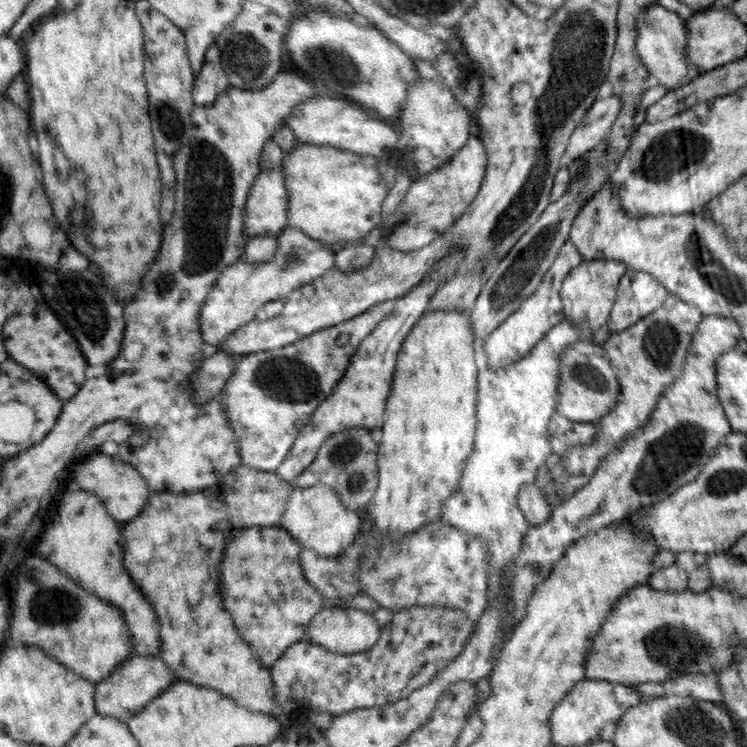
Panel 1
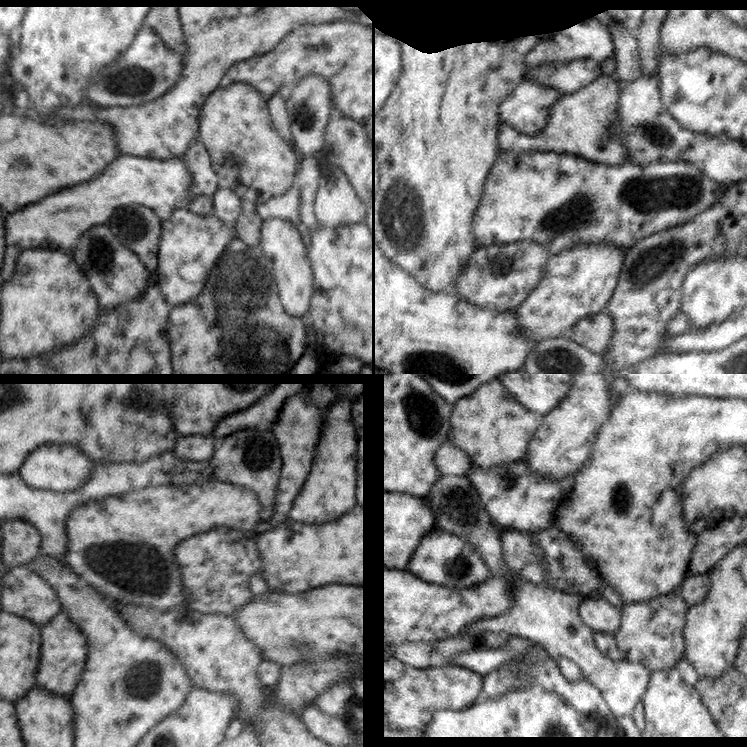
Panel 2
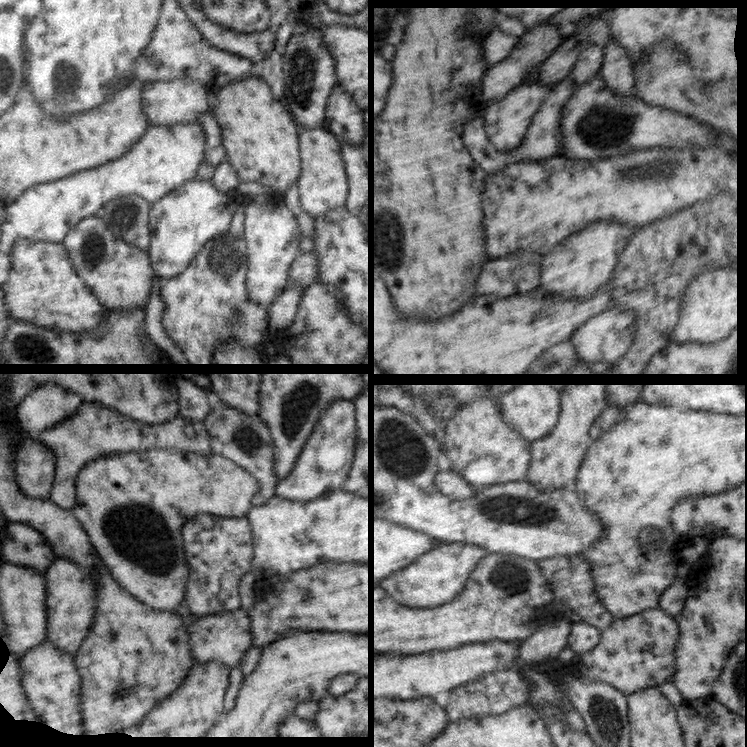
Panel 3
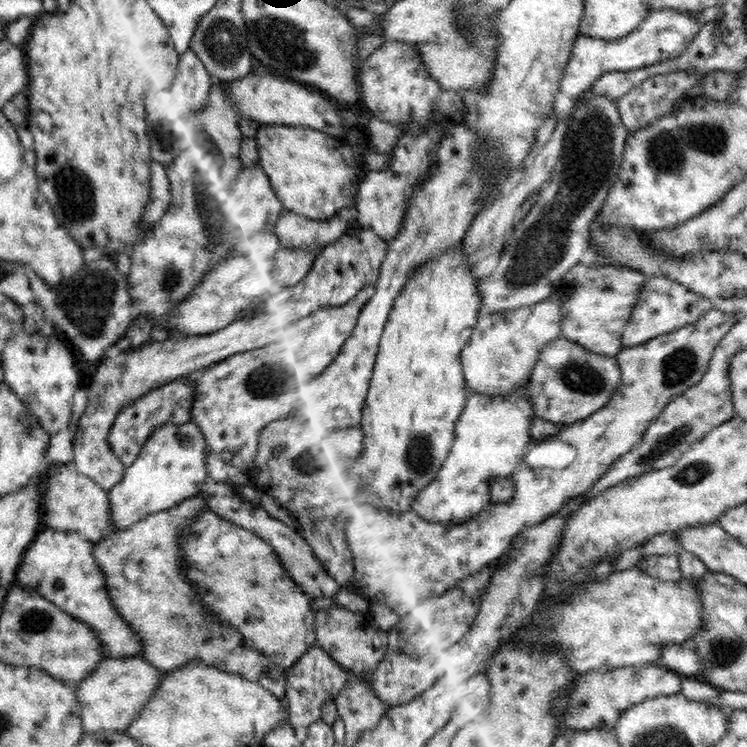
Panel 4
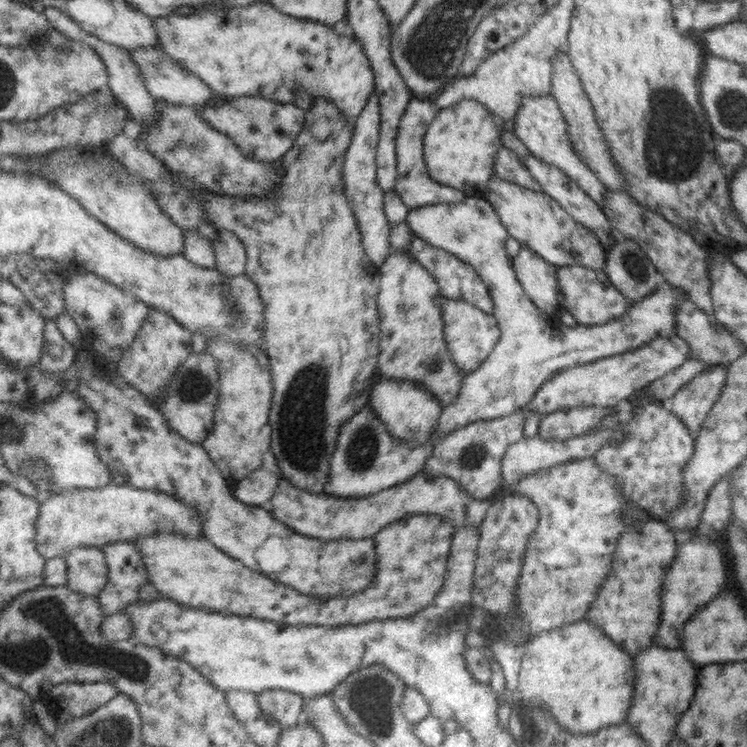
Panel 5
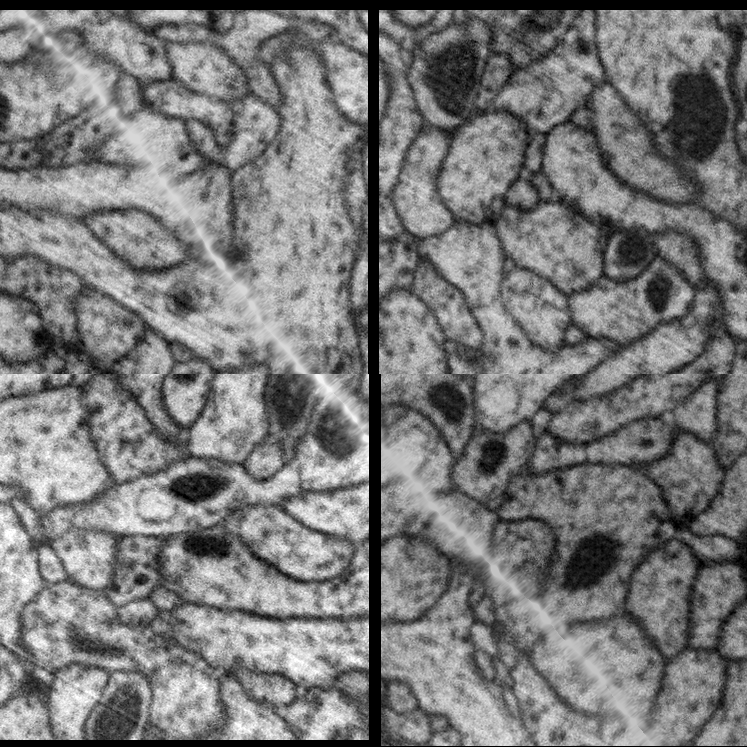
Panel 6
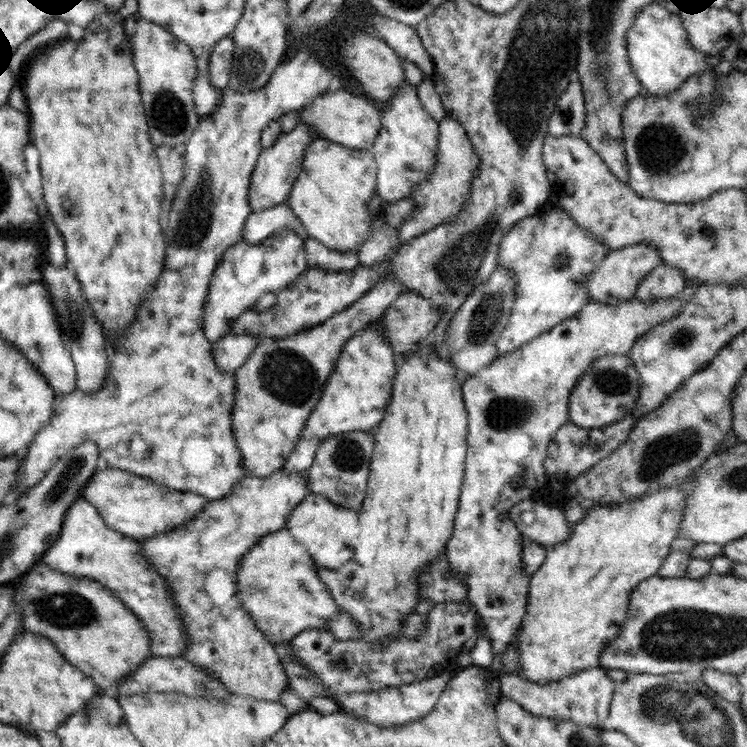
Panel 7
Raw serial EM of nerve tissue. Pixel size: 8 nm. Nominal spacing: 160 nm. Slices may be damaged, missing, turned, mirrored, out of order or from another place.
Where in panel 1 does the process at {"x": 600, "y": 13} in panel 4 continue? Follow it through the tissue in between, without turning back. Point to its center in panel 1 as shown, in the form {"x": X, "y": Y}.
{"x": 660, "y": 38}

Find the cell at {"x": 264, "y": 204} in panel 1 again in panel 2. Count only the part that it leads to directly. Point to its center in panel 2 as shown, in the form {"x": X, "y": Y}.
{"x": 190, "y": 243}

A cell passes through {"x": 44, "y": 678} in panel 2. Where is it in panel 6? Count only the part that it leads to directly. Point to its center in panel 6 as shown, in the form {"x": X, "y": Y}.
{"x": 659, "y": 596}

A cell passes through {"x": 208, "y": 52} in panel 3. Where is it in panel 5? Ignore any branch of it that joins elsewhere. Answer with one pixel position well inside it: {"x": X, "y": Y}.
{"x": 506, "y": 78}

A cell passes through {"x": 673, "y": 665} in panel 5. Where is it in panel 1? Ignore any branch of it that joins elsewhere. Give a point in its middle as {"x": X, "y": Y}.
{"x": 137, "y": 681}

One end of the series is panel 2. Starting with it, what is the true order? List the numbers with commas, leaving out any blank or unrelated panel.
2, 3, 6, 5, 4, 1, 7

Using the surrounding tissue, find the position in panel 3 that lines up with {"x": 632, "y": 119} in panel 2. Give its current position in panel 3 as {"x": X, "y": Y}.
{"x": 602, "y": 108}

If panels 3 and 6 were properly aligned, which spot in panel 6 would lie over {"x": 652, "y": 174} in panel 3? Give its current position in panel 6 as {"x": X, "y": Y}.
{"x": 80, "y": 190}

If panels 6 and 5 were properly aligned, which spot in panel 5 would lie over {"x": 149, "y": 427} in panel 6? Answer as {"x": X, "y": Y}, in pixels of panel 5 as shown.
{"x": 162, "y": 435}

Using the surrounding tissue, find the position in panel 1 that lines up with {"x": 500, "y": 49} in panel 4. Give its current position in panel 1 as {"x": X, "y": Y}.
{"x": 534, "y": 78}

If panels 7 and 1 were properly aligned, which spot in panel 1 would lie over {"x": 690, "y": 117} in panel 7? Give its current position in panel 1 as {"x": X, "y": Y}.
{"x": 701, "y": 126}

